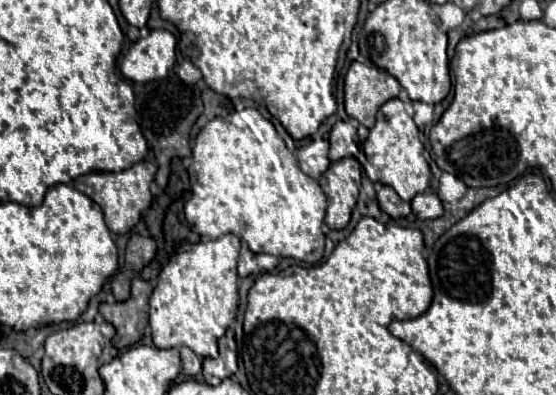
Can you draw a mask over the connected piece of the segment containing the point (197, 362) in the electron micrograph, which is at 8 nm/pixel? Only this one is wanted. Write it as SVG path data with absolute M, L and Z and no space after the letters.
M179 347L179 353L181 353L181 363L183 363L183 373L185 375L197 375L201 371L201 363L203 359L199 355L195 355L189 347Z

